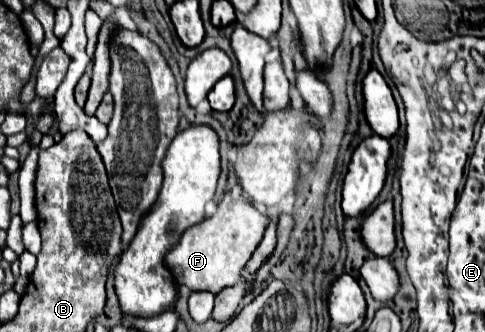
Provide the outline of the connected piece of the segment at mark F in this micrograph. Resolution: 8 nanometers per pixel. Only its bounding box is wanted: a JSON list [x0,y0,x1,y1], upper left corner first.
[164,194,268,294]

